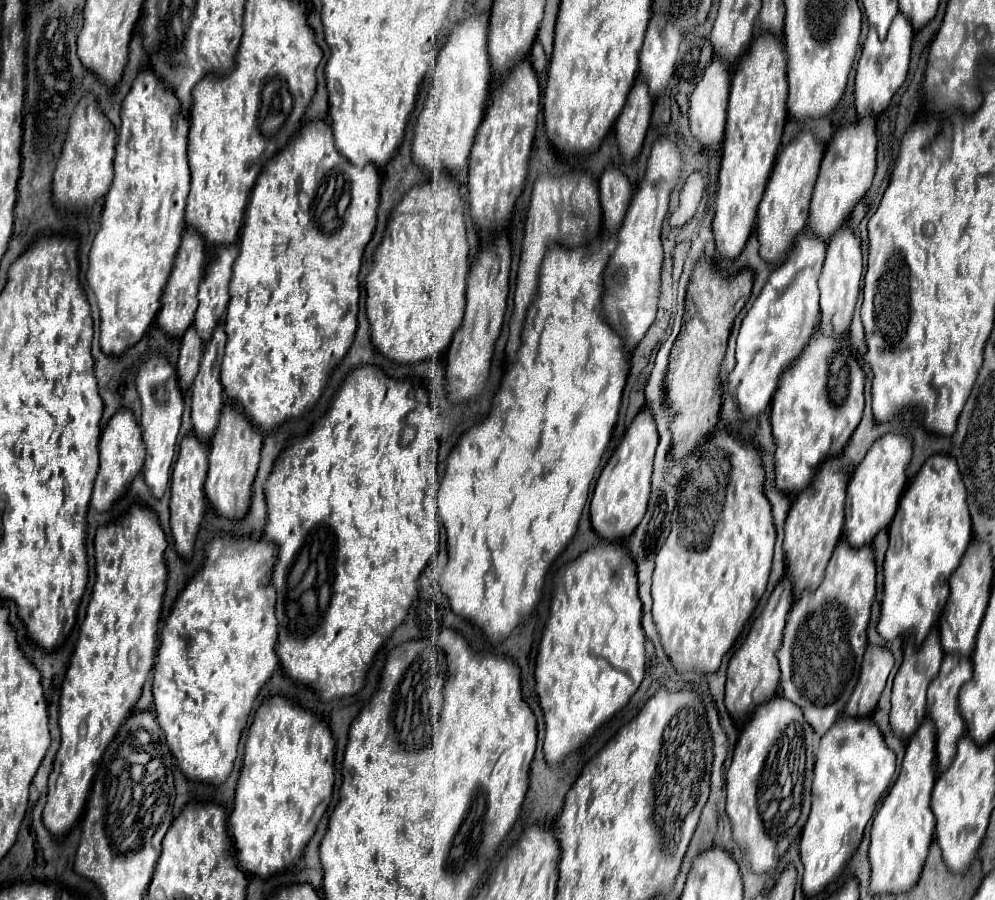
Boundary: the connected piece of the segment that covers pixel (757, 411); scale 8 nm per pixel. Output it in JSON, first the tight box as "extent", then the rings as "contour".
{"extent":[729,234,827,420],"contour":[[[801,234],[795,242],[795,248],[787,256],[787,260],[769,276],[759,298],[753,302],[751,310],[743,318],[743,324],[737,336],[737,364],[729,372],[729,390],[737,402],[737,410],[749,420],[761,416],[769,408],[773,392],[777,390],[777,380],[799,358],[799,354],[803,352],[803,348],[807,346],[807,342],[811,340],[813,332],[819,326],[821,316],[819,316],[817,280],[821,274],[825,252],[827,252],[827,244],[823,240],[819,240],[815,234]]]}

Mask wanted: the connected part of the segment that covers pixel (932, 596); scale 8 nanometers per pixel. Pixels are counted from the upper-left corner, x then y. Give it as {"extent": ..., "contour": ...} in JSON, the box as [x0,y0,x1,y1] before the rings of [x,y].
{"extent":[877,454,973,648],"contour":[[[933,454],[905,490],[899,502],[899,510],[889,526],[889,550],[885,554],[885,590],[881,602],[881,620],[877,624],[877,632],[885,640],[895,640],[899,636],[913,636],[919,648],[931,626],[941,616],[943,604],[947,602],[949,596],[949,576],[959,566],[961,556],[965,554],[971,540],[973,534],[971,534],[971,516],[967,508],[967,492],[957,462],[953,456]]]}

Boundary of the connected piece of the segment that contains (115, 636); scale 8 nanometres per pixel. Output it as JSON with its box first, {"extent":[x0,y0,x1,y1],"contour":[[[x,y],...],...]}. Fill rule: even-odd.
{"extent":[43,506,167,836],"contour":[[[133,506],[117,522],[117,528],[97,530],[95,536],[97,582],[87,608],[87,618],[81,626],[79,640],[61,686],[58,717],[61,743],[53,762],[53,772],[49,776],[47,804],[43,810],[43,824],[53,836],[65,836],[81,816],[101,756],[107,744],[113,740],[119,726],[123,724],[123,720],[127,720],[127,716],[131,714],[131,708],[139,700],[137,696],[141,696],[143,684],[147,682],[147,676],[153,668],[155,652],[157,652],[159,616],[163,608],[163,594],[165,594],[165,580],[167,580],[167,568],[163,558],[165,548],[167,548],[167,540],[159,526],[157,516],[141,506]]]}

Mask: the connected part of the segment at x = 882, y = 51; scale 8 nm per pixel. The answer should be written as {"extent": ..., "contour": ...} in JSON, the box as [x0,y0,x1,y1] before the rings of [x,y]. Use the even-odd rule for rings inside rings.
{"extent":[855,12,913,116],"contour":[[[901,12],[895,16],[889,28],[889,34],[883,42],[877,38],[875,28],[871,26],[869,36],[861,50],[857,76],[855,76],[855,108],[859,116],[865,116],[865,114],[879,116],[889,106],[893,94],[901,88],[901,84],[907,78],[909,58],[911,58],[911,40],[913,40],[913,26]]]}

